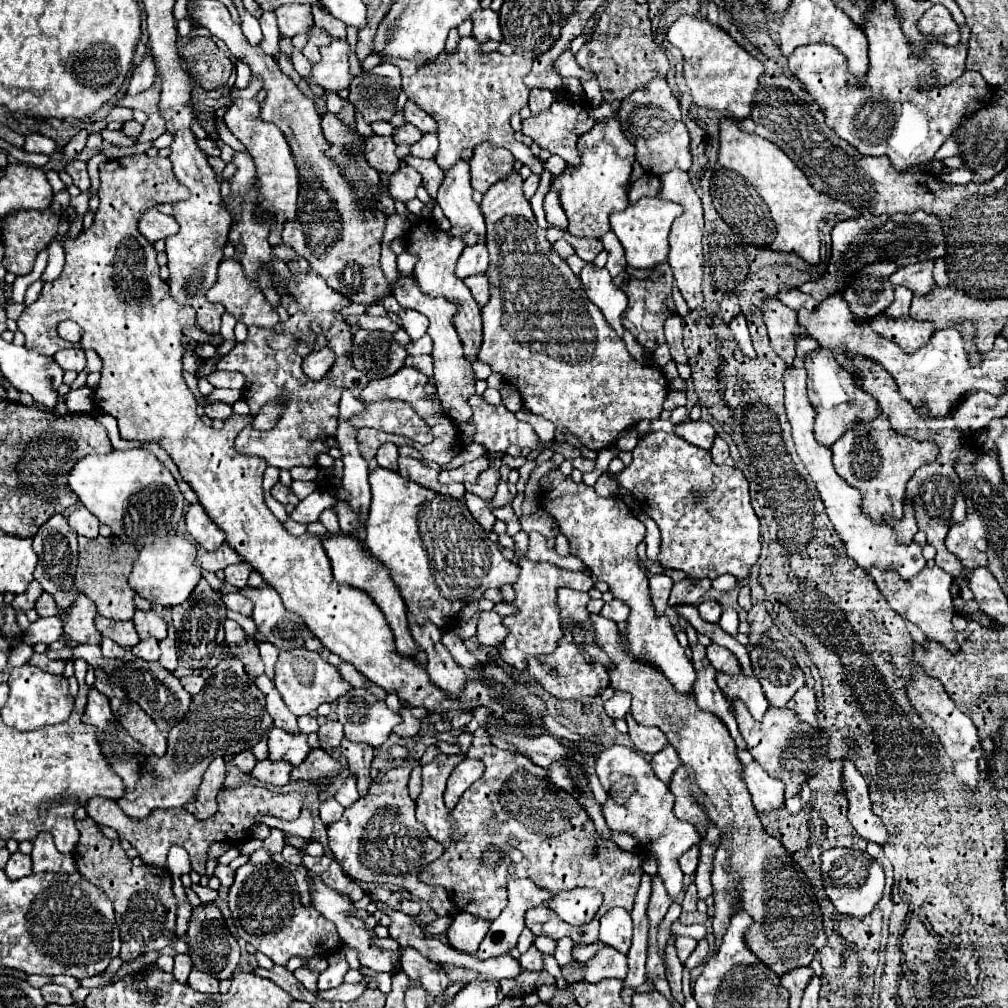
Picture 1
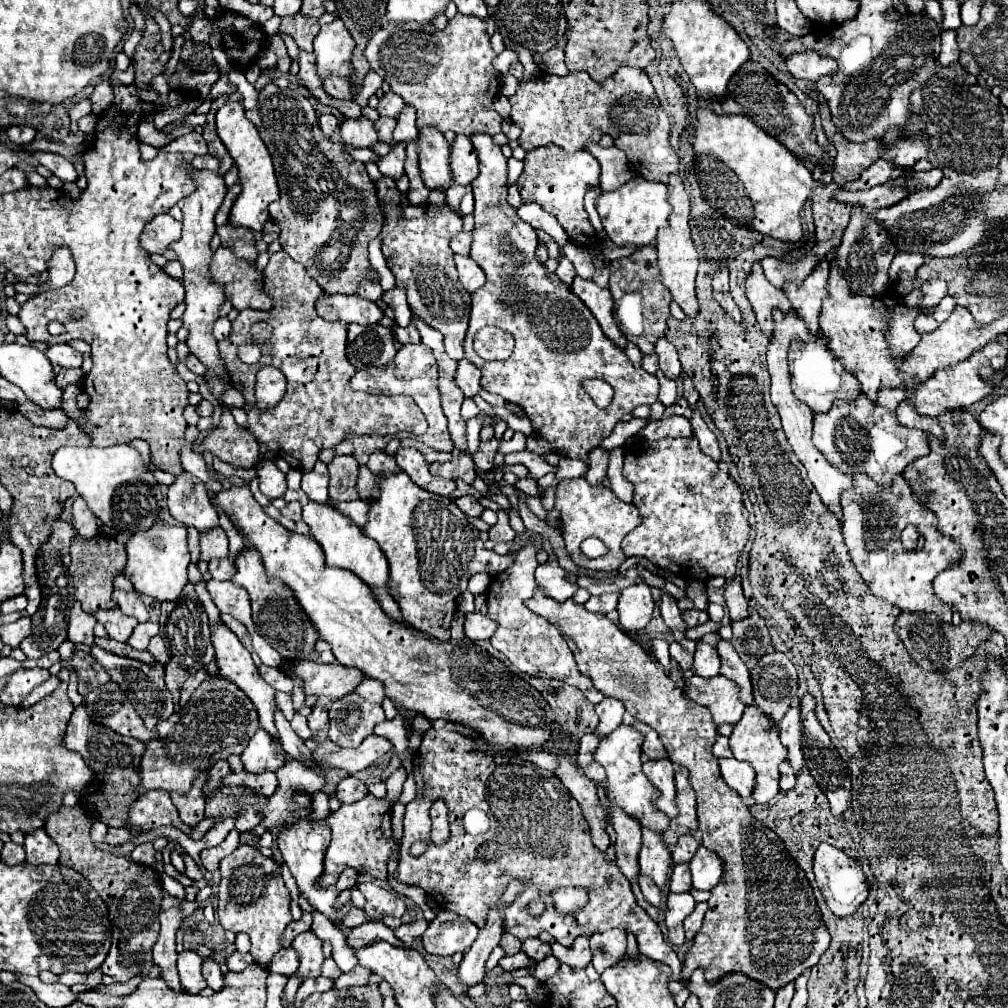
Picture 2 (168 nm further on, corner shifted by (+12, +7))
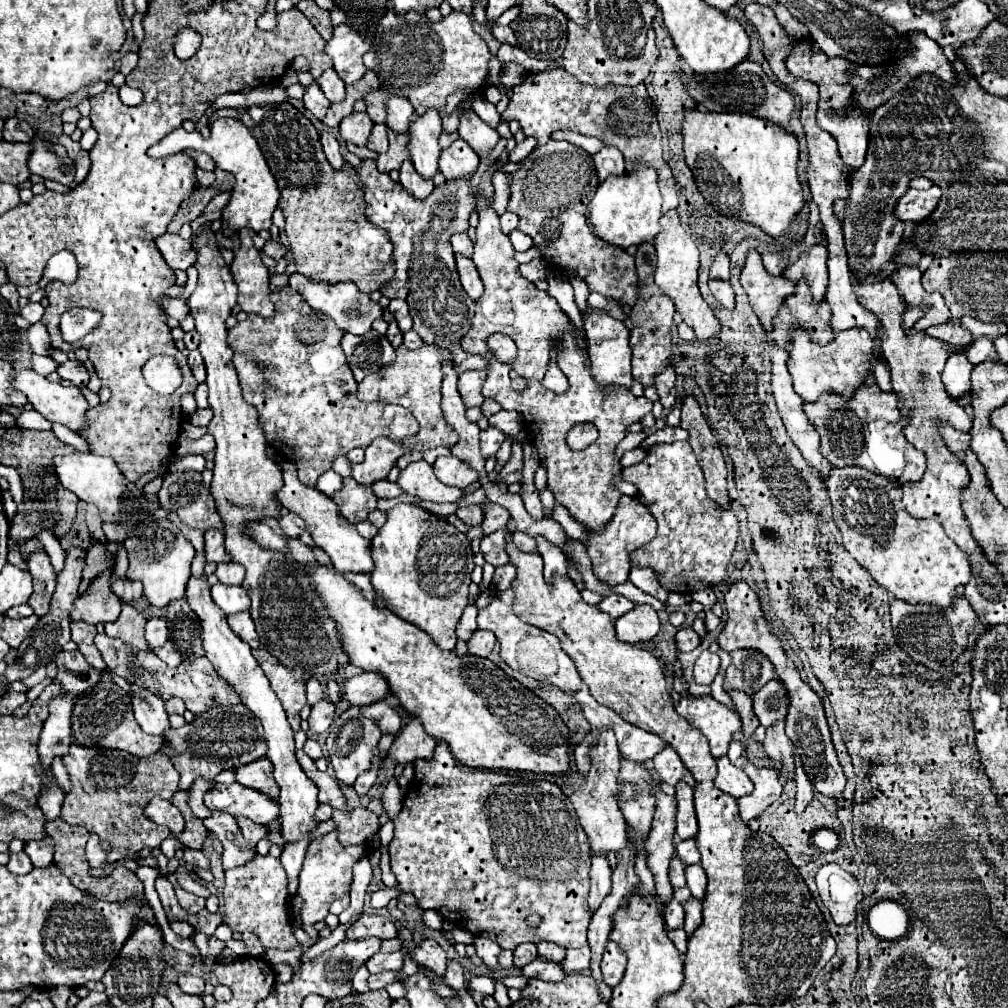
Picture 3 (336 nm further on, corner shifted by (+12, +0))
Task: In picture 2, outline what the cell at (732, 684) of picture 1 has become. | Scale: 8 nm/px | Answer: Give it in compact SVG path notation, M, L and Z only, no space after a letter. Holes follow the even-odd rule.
M692 675L684 685L684 695L712 713L716 727L722 723L736 725L744 713L744 703L738 699L738 687L724 675L702 679Z

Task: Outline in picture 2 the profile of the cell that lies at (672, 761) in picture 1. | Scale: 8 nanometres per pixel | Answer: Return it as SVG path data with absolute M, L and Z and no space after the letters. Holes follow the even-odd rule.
M668 759L644 763L644 775L658 789L658 797L652 801L658 811L664 811L668 819L676 817L676 785L674 785L674 765Z

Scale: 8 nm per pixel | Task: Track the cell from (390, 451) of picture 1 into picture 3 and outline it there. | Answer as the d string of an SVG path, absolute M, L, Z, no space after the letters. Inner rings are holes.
M378 480L372 484L372 490L378 494L378 498L396 498L402 494L400 486L396 482L390 482L390 480Z

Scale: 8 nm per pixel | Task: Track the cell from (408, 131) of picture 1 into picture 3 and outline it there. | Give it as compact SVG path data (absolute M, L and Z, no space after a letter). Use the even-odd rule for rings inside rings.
M376 124L372 128L372 134L368 138L368 148L374 150L376 154L382 154L388 150L388 128L386 128L386 124Z

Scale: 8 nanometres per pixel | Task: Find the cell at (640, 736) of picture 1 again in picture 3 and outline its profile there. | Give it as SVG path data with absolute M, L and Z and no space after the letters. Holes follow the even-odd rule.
M666 746L662 752L658 752L654 756L654 768L656 768L660 780L670 786L676 786L680 780L686 780L690 786L694 786L692 774L686 770L680 756L670 746Z

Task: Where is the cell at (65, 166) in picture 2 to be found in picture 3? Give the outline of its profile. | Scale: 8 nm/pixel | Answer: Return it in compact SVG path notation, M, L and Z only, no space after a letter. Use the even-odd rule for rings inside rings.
M36 134L32 142L36 142L36 146L32 150L32 158L28 160L30 172L38 174L46 180L60 182L64 186L72 186L72 182L74 182L74 164L72 164L72 160L70 158L58 158L50 150L46 150L46 146L42 144L44 142L42 134Z

